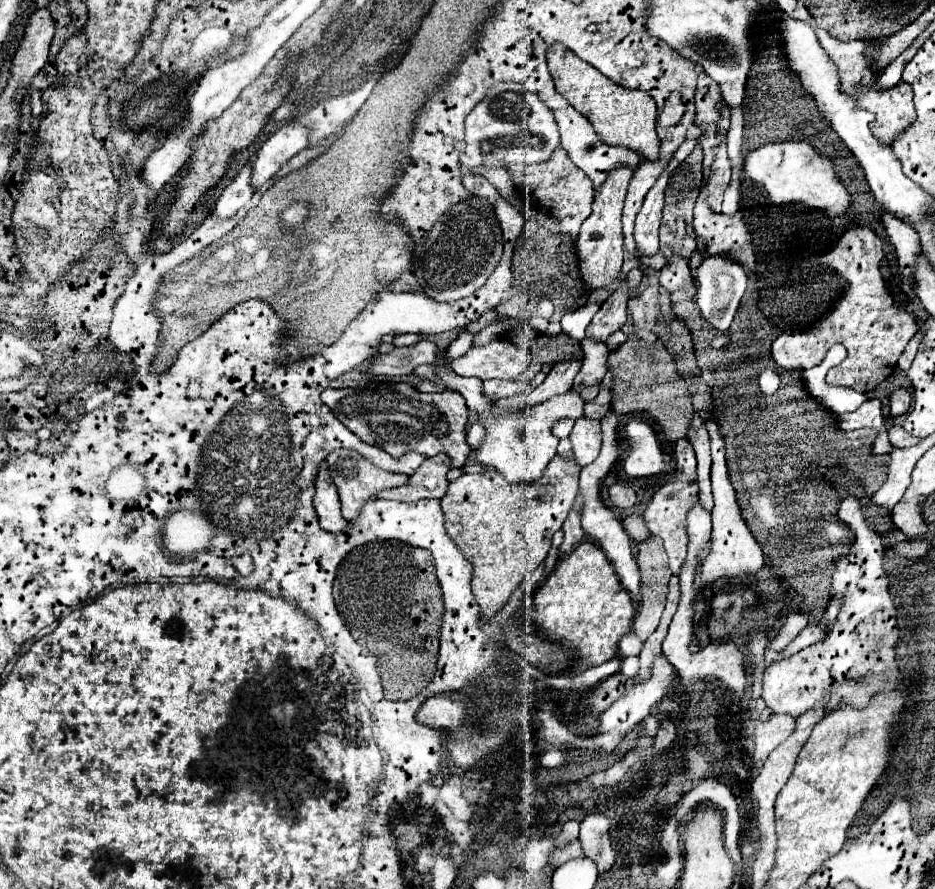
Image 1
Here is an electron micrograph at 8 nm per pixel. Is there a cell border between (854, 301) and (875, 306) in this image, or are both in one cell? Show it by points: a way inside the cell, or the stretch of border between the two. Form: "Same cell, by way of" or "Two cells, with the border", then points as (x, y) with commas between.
Same cell, by way of (874, 303)

